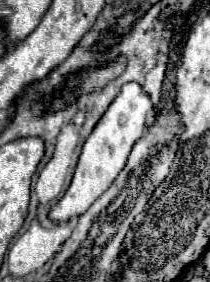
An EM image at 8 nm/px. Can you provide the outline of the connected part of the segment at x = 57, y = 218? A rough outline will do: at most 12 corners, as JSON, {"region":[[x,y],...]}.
{"region":[[121,88],[85,140],[73,180],[49,212],[83,216],[123,170],[153,104]]}

